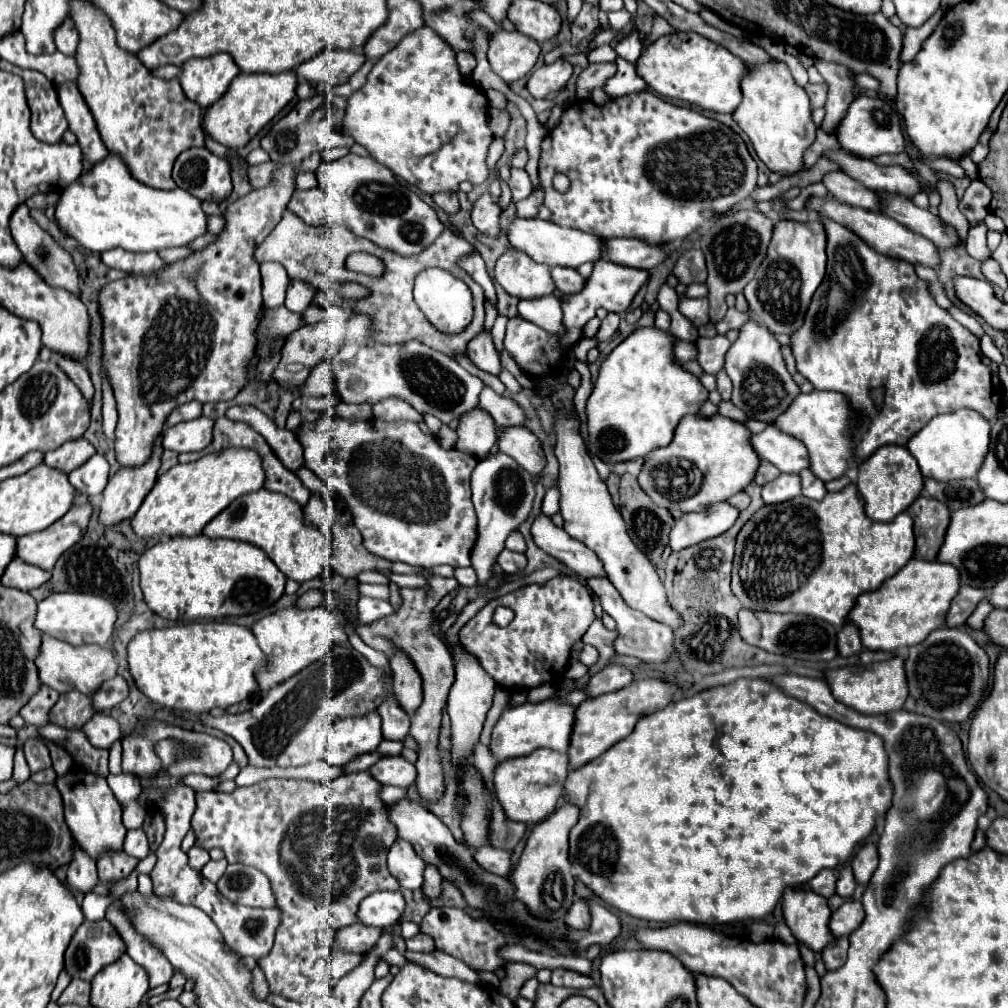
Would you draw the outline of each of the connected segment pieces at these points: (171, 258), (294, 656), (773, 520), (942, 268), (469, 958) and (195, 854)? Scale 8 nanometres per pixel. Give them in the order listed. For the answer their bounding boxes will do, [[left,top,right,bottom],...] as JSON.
[[157,248,193,262],[251,606,337,694],[731,484,915,628],[935,246,983,288],[419,908,507,972],[187,846,209,870]]

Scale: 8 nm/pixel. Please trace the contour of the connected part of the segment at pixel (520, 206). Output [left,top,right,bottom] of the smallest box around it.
[515,188,543,216]

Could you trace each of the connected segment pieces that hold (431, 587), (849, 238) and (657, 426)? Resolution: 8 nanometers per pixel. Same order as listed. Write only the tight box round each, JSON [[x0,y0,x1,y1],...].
[[355,576,459,802],[791,218,1003,460],[587,328,707,464]]

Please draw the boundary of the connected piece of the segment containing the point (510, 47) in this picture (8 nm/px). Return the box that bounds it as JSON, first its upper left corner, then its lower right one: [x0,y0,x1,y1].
[487,32,539,84]

